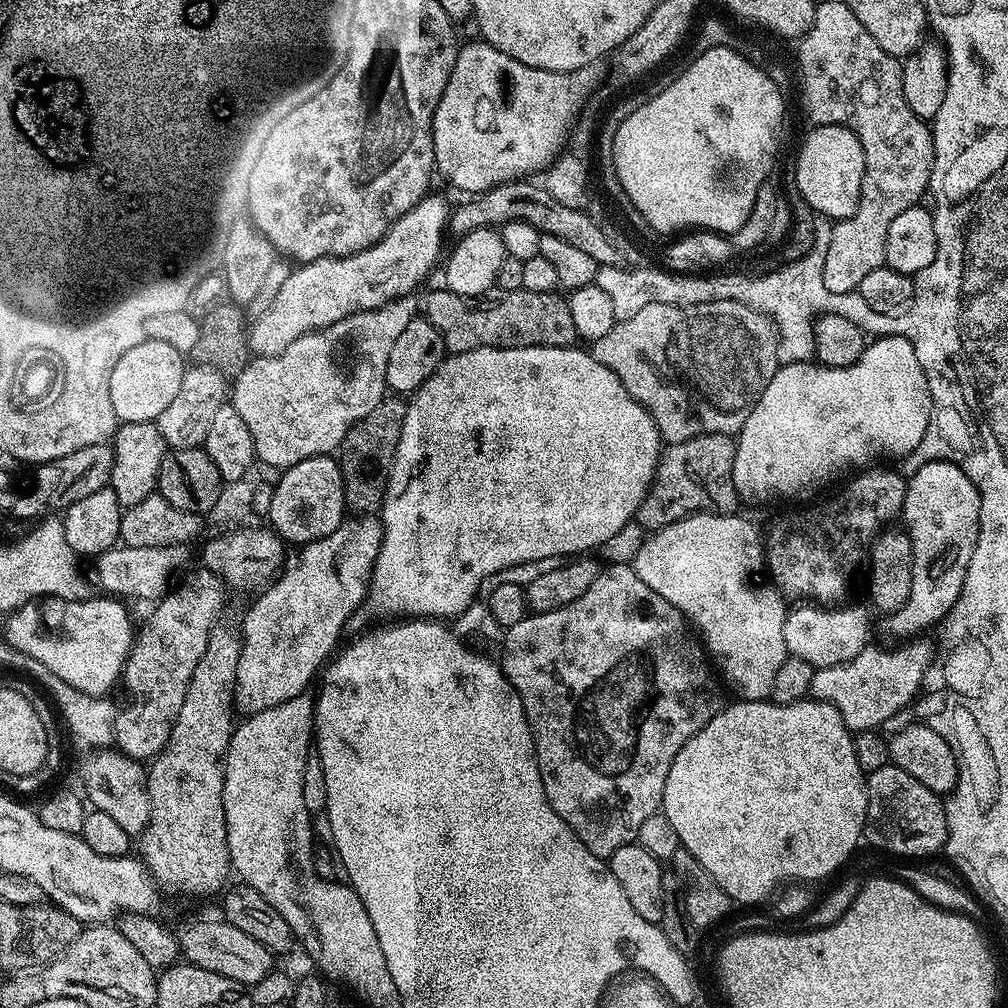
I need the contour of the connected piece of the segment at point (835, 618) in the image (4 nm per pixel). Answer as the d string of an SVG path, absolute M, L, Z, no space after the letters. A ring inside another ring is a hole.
M800 602L787 609L783 637L789 656L810 662L812 669L838 666L858 658L862 650L873 639L872 620L867 607L849 603L847 606L821 606L811 602Z

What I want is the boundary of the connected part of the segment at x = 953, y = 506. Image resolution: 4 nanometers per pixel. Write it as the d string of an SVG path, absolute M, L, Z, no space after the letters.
M929 460L919 465L920 469L906 480L906 498L902 513L902 524L912 543L912 577L910 578L910 598L896 612L887 617L884 628L892 636L916 638L927 628L941 623L958 602L964 589L964 579L970 566L970 558L976 549L980 533L980 492L966 478L958 466L945 460Z

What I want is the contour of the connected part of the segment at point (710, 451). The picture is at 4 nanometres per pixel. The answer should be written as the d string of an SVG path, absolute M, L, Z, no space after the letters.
M706 434L686 442L668 444L661 451L652 489L636 511L638 523L646 530L657 530L701 512L733 515L738 505L734 486L736 443L726 434Z

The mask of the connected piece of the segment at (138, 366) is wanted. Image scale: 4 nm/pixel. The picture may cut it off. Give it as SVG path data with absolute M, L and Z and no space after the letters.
M145 339L138 346L126 350L110 374L110 406L114 406L117 421L129 424L154 422L162 410L178 394L182 374L186 367L185 357L169 343Z

